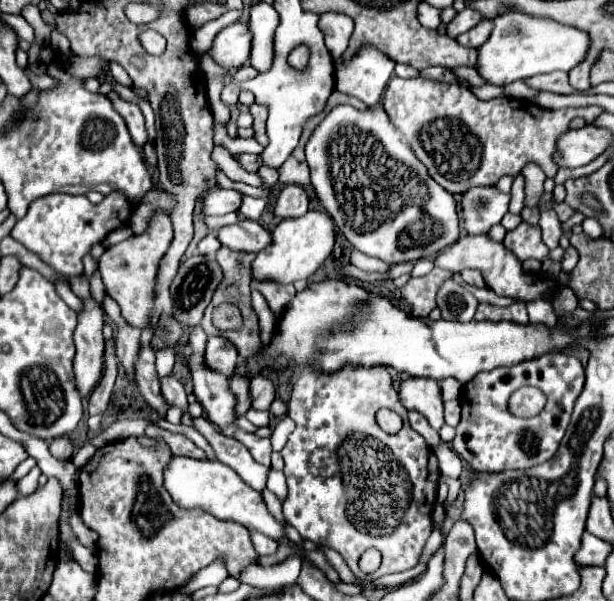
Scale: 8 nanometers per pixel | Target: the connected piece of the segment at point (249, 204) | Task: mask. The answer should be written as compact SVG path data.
M242 194L242 203L239 212L248 219L260 220L260 216L262 216L262 212L264 212L264 206L266 206L264 200Z

